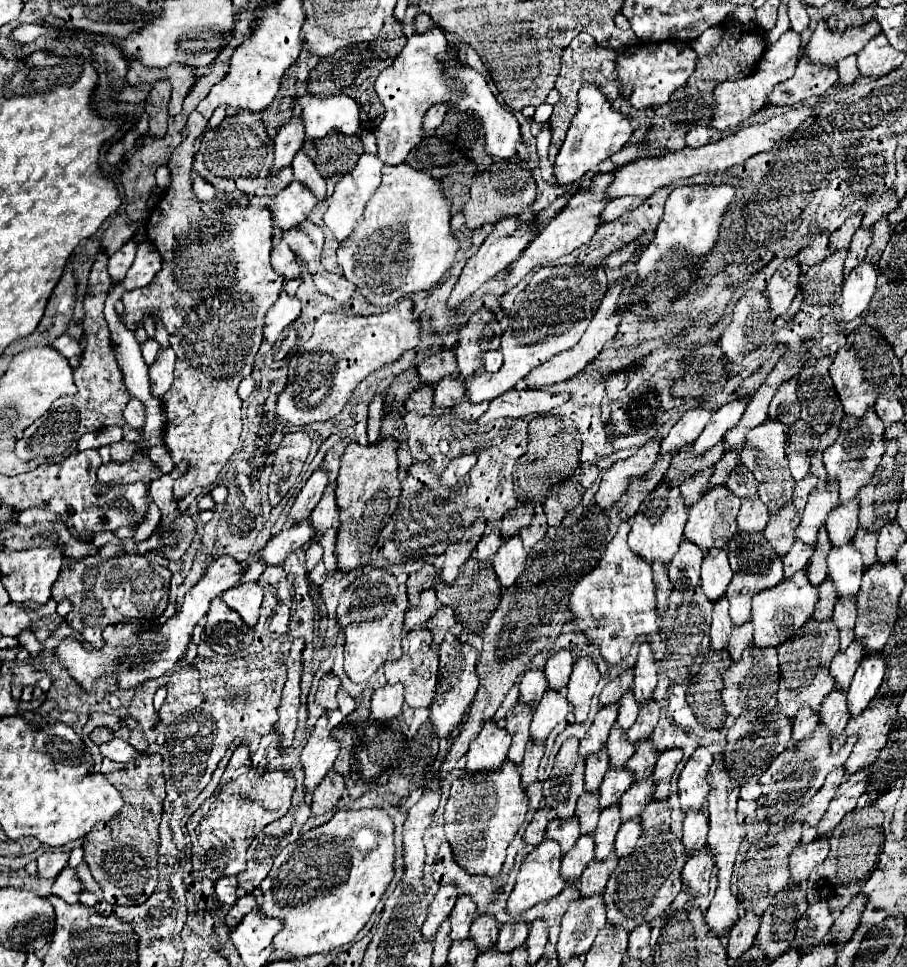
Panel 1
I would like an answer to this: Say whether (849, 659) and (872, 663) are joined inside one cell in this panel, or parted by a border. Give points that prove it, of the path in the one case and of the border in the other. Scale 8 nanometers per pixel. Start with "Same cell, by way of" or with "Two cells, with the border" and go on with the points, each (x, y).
Two cells, with the border (846, 689), (849, 689), (853, 676), (866, 653)

